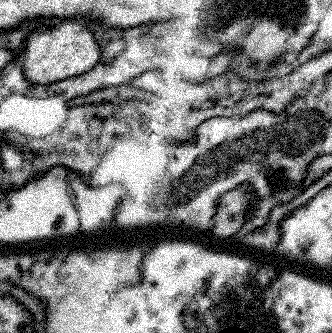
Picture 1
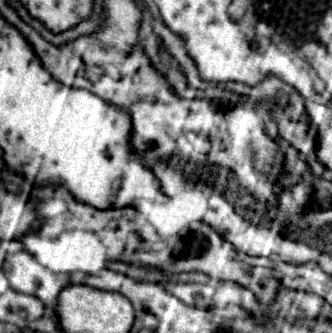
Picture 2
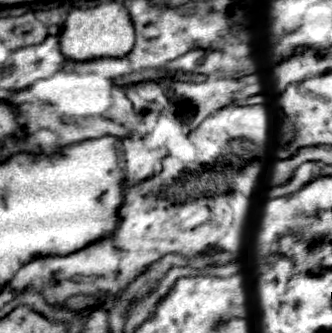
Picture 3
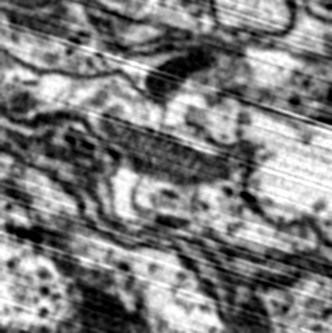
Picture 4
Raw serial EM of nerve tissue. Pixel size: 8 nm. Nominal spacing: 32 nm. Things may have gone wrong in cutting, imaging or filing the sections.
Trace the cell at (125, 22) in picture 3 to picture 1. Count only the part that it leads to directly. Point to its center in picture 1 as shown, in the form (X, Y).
(67, 51)

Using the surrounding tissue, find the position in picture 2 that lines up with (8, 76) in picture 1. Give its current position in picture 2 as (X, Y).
(45, 289)

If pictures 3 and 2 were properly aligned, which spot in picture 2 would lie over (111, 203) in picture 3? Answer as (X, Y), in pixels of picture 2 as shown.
(116, 146)

